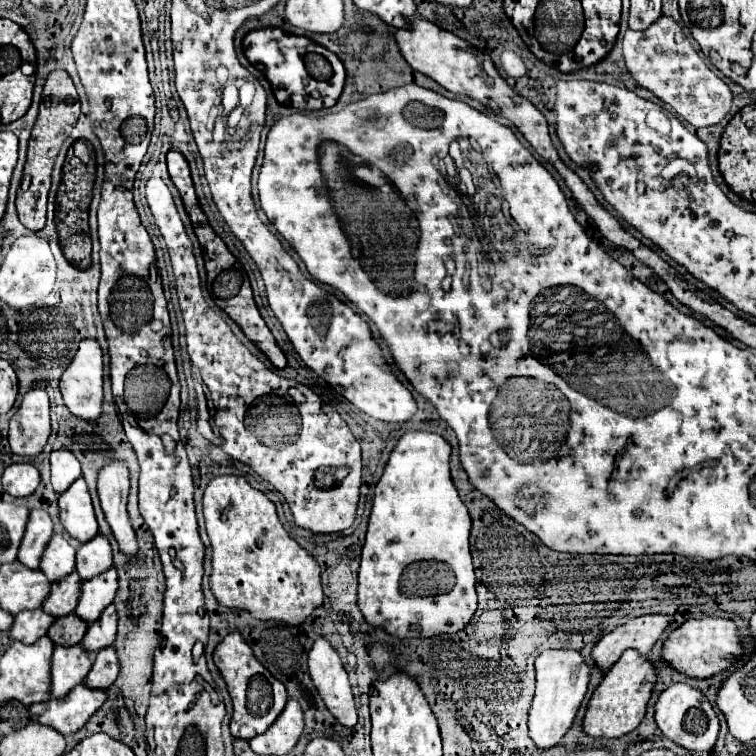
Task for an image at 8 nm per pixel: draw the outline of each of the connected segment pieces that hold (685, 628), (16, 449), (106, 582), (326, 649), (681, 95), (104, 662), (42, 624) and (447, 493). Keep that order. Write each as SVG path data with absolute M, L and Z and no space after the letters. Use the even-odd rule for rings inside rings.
M701 617L689 619L681 627L677 627L663 645L663 659L671 663L677 671L687 677L707 679L725 669L729 669L743 655L743 643L739 637L739 629L733 619L727 617Z
M31 389L9 423L9 445L15 455L35 457L43 451L49 425L49 397L43 389Z
M105 571L103 575L97 575L89 581L81 583L81 595L79 603L75 607L75 615L81 617L85 623L93 623L99 619L103 609L113 603L113 597L117 593L117 571Z
M317 637L309 651L309 675L333 717L341 725L353 727L357 723L357 707L349 675L327 637Z
M659 17L647 31L629 29L623 37L623 57L631 77L693 127L715 125L729 113L733 95L727 83L703 63L673 19Z
M105 647L97 653L95 663L93 663L93 667L85 679L85 685L89 689L107 691L113 685L113 681L117 679L117 675L119 675L119 661L117 661L115 649Z
M41 609L35 611L21 611L15 621L13 627L7 631L11 641L21 641L21 643L33 643L39 637L43 637L47 633L47 629L51 627L51 623L55 621L55 617L43 613Z
M409 431L405 433L395 449L389 455L385 465L385 473L381 475L375 497L373 497L373 511L369 517L367 539L361 553L361 567L359 567L359 609L365 619L375 625L383 627L387 633L395 637L433 637L437 633L455 633L461 631L473 617L477 609L477 595L475 595L475 573L469 553L469 531L471 531L471 517L465 503L459 499L459 493L449 475L449 455L451 445L437 433L429 431ZM423 559L439 559L453 567L457 583L449 593L429 595L429 597L409 597L401 593L401 573L413 561Z

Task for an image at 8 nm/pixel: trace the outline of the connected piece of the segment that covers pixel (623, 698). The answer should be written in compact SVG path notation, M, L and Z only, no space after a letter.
M627 649L619 661L607 671L599 687L589 699L589 707L583 719L583 729L593 737L621 737L633 731L645 717L647 703L653 693L653 685L657 681L657 669L649 661L647 655L639 655L639 651Z

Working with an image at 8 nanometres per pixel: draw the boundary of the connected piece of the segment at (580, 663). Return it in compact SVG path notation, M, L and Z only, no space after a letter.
M545 649L535 659L537 687L533 705L529 711L529 737L537 747L547 749L559 745L567 729L579 711L579 705L587 693L589 685L589 665L583 661L581 651L573 649Z

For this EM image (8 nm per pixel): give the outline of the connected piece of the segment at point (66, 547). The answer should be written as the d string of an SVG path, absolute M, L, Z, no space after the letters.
M55 533L41 557L41 571L53 583L75 571L75 547L65 535Z

